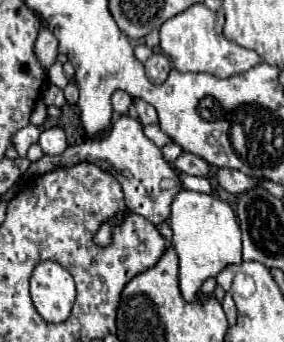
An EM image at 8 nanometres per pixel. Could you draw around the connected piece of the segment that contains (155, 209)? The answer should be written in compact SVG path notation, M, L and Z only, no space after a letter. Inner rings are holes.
M122 116L116 120L116 124L110 128L110 136L106 136L104 140L86 140L82 144L76 146L68 146L60 156L42 156L40 160L32 162L30 168L24 172L22 180L28 178L38 178L40 174L52 172L60 166L74 166L76 162L94 162L94 164L104 164L110 162L114 168L114 174L120 178L122 190L124 190L124 198L126 198L126 206L148 218L152 224L162 224L168 220L170 214L170 202L172 198L180 192L180 178L176 174L176 170L164 160L162 150L144 136L142 124L130 116ZM164 180L172 180L170 188L162 188Z

